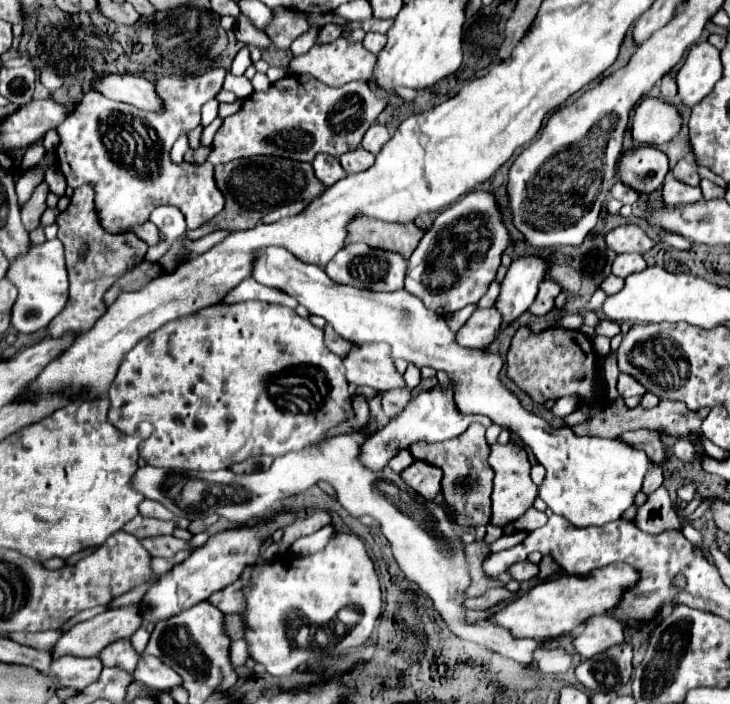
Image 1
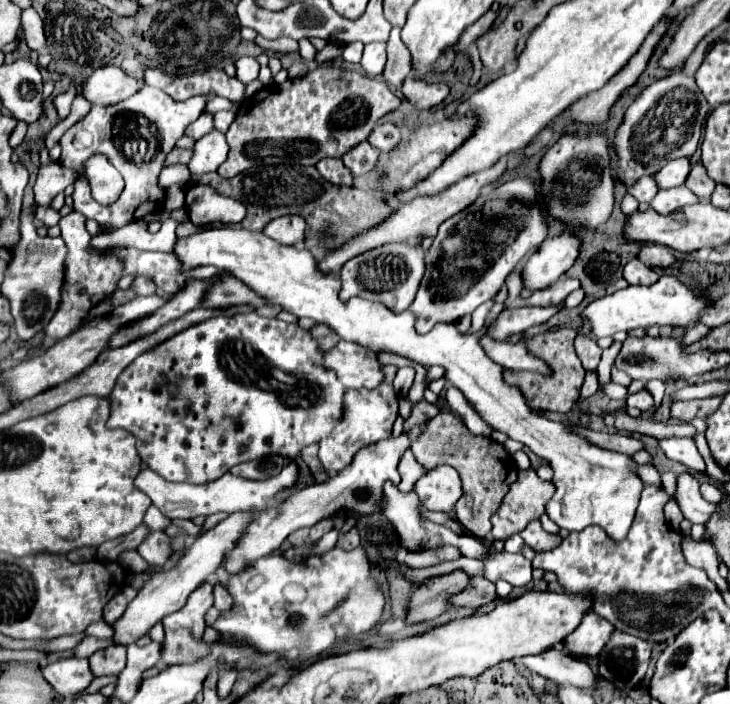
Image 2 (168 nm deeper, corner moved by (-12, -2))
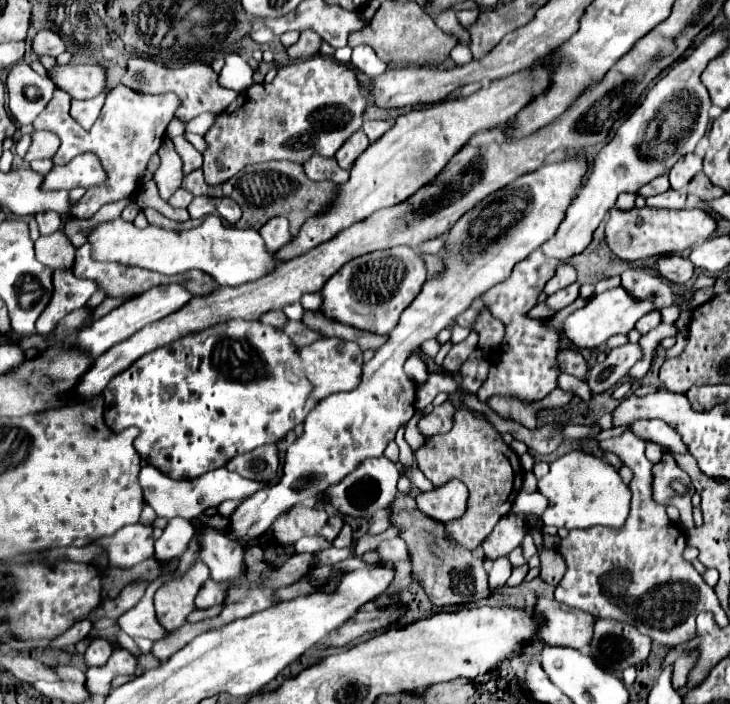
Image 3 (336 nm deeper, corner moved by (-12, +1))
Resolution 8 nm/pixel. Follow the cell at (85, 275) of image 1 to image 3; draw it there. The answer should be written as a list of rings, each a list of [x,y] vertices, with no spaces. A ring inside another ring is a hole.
[[[54,271],[54,293],[46,309],[36,321],[38,335],[50,335],[58,321],[68,313],[86,305],[92,293],[98,291],[96,283],[86,279],[76,279],[72,271]]]

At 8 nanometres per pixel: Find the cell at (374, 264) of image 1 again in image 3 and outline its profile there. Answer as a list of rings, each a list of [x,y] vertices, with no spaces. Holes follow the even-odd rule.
[[[392,247],[348,261],[320,289],[320,313],[342,325],[386,335],[398,325],[400,313],[416,299],[426,281],[426,267],[412,247]]]

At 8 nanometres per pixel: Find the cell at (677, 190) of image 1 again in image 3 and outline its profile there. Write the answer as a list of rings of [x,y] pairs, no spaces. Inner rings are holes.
[[[666,191],[654,197],[646,199],[648,207],[664,207],[664,209],[684,209],[686,205],[686,193],[684,191]]]

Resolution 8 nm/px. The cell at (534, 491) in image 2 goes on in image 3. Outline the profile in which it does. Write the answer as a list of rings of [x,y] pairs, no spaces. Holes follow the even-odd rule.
[[[506,515],[500,519],[500,523],[494,527],[494,531],[482,541],[482,551],[486,561],[494,561],[498,557],[510,555],[524,539],[524,531],[520,531],[520,523],[512,519],[512,515]]]

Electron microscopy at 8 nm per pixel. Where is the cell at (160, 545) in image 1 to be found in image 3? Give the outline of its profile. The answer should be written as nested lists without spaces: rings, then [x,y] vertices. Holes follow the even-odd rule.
[[[142,523],[126,525],[112,537],[104,537],[96,543],[106,549],[110,565],[116,567],[134,567],[154,555],[152,527]]]

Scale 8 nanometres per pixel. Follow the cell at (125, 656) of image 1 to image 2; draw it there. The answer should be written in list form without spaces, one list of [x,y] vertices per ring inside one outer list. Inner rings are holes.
[[[110,644],[90,656],[92,674],[96,676],[118,676],[126,666],[126,646]]]

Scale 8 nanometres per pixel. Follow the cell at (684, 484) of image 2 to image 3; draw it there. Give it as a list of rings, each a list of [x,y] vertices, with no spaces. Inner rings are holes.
[[[664,451],[662,459],[652,467],[652,501],[674,505],[686,529],[692,529],[692,483],[676,465],[672,453]]]

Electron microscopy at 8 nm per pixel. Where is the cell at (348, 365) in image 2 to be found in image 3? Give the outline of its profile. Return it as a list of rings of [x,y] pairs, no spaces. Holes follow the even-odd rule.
[[[322,337],[306,347],[300,347],[298,355],[304,361],[304,373],[306,373],[308,381],[312,383],[310,399],[314,399],[314,401],[320,401],[338,391],[352,391],[352,387],[356,387],[356,383],[360,383],[362,349],[352,341],[344,341],[338,337],[332,337],[332,339]]]

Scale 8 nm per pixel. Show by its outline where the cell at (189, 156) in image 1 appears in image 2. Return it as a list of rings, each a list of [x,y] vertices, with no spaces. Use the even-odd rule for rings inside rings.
[[[176,148],[168,154],[166,158],[166,164],[172,164],[172,162],[180,162],[180,164],[188,164],[192,160],[192,154],[194,150],[186,150],[186,148]]]

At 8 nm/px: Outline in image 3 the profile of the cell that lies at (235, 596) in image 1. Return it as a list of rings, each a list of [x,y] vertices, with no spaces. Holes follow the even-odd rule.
[[[208,579],[196,595],[196,609],[208,609],[214,605],[222,605],[228,587],[214,579]]]

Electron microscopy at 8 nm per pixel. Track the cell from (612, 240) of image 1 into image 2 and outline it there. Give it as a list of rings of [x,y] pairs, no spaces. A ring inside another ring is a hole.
[[[644,244],[638,260],[642,260],[648,266],[660,266],[660,268],[668,268],[676,258],[674,252],[668,246],[656,246],[656,244]]]

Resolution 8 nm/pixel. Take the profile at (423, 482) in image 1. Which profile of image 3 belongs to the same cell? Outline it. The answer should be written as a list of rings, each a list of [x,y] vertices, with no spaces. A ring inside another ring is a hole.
[[[454,479],[452,483],[436,487],[430,493],[420,493],[416,497],[416,503],[418,509],[430,519],[440,523],[450,523],[464,515],[466,499],[468,499],[468,489],[464,487],[464,483]]]

